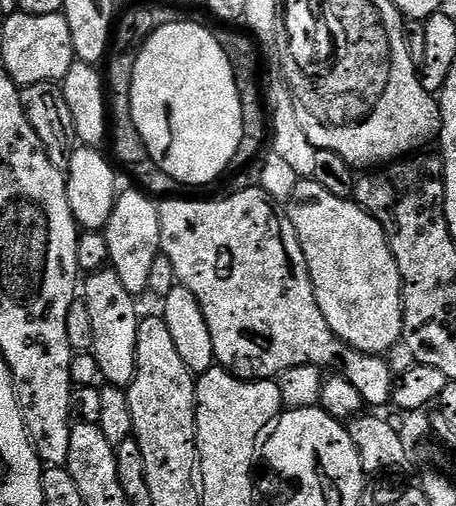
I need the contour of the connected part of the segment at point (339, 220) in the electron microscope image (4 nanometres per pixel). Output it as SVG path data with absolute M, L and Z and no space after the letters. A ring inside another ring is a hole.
M313 180L298 181L285 212L300 240L316 304L320 304L320 312L324 312L328 328L332 328L340 340L360 352L389 355L390 349L402 341L402 281L392 248L388 248L384 228L380 228L378 221L363 206L350 198L332 196L328 188L320 188L320 184Z

